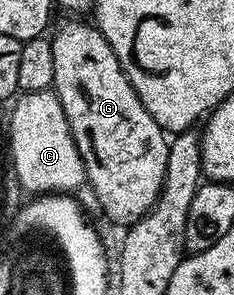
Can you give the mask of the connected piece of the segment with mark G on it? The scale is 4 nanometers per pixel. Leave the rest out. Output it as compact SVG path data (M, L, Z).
M76 17L67 21L50 35L54 49L52 87L78 145L87 186L92 186L105 217L127 229L158 201L170 139L142 105L100 28Z

